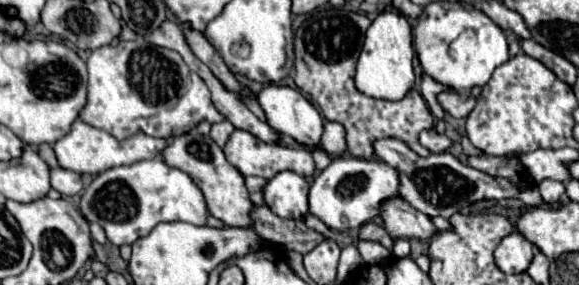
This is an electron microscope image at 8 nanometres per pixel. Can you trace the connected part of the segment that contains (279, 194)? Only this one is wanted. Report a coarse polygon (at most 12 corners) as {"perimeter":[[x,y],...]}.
{"perimeter":[[293,171],[263,187],[265,205],[283,219],[305,219],[309,183]]}

